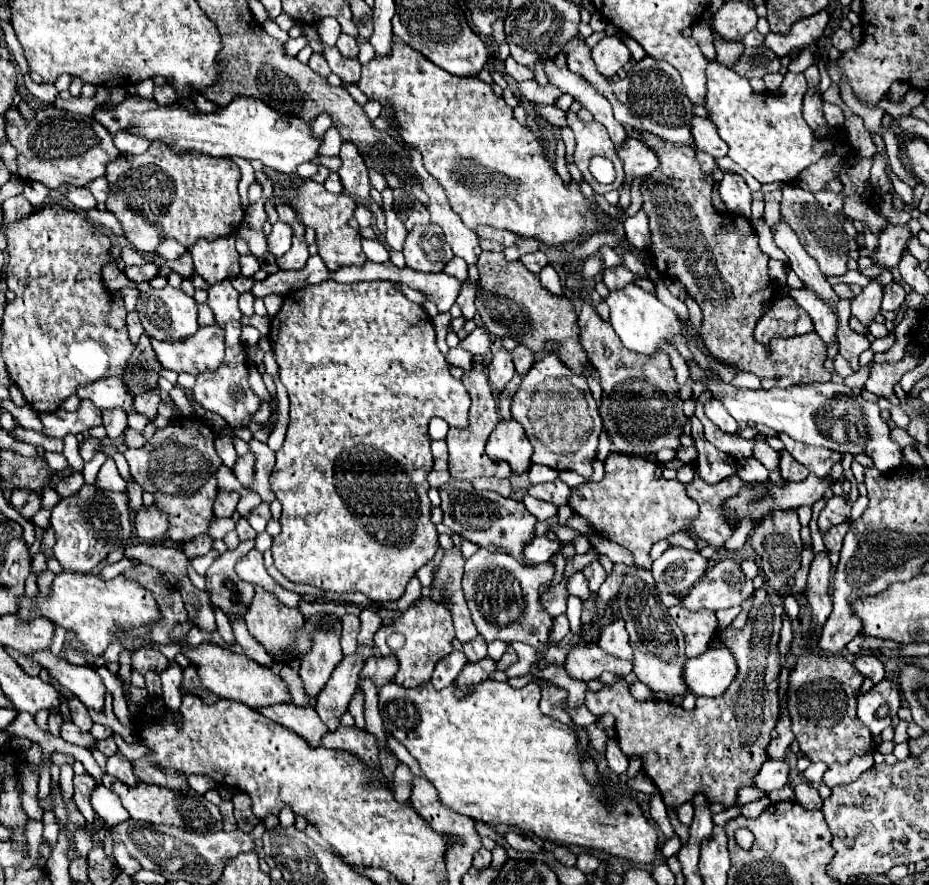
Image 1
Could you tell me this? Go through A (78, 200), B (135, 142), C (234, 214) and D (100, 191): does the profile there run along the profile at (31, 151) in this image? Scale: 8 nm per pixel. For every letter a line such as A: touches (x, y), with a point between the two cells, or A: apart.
A: touches (78, 186)
B: touches (115, 145)
C: touches (110, 162)
D: touches (95, 179)

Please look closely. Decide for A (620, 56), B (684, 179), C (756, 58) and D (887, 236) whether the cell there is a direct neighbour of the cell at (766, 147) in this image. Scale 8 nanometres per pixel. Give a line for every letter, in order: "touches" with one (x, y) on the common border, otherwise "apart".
A: apart
B: apart
C: touches (739, 74)
D: apart

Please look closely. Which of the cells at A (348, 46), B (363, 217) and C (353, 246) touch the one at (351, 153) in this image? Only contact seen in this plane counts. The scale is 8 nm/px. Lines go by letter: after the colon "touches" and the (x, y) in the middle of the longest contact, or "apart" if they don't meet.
A: apart
B: touches (361, 201)
C: touches (349, 195)

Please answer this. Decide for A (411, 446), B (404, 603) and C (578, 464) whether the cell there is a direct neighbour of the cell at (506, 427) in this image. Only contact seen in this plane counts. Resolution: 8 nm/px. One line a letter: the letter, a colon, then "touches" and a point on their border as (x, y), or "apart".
A: apart
B: apart
C: touches (526, 436)

